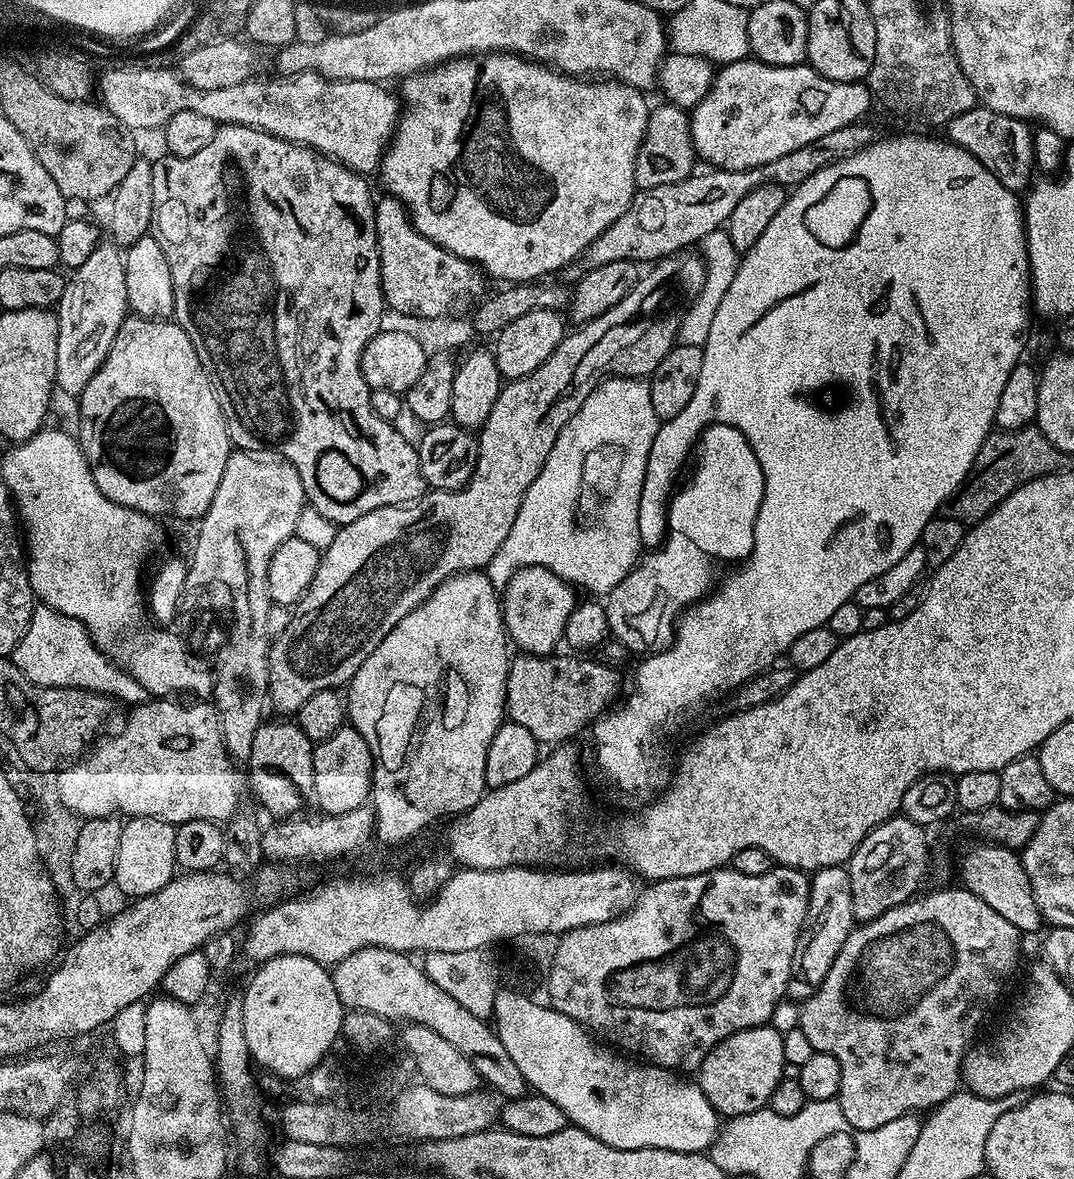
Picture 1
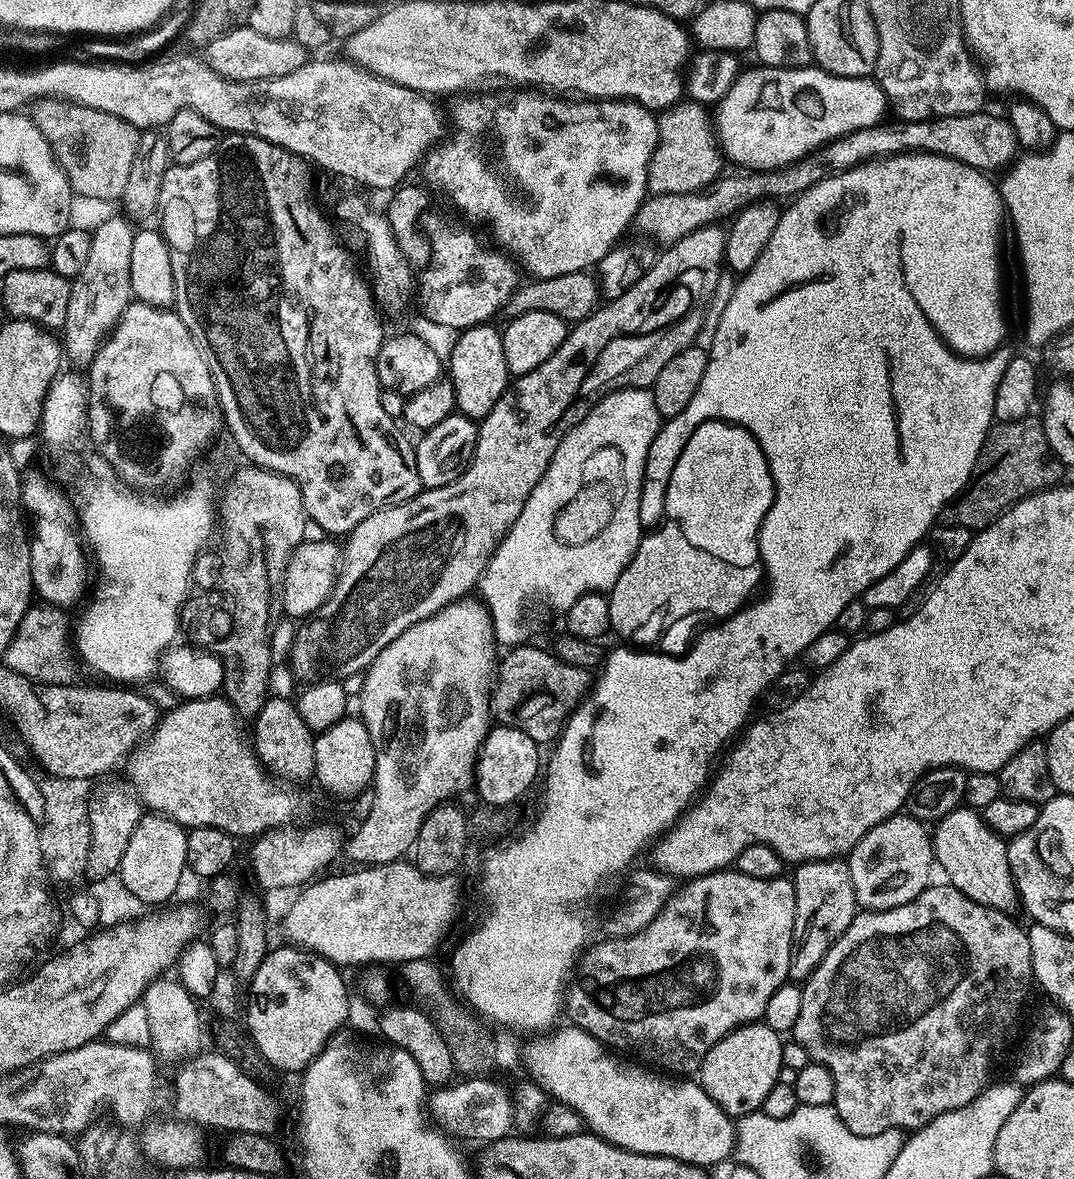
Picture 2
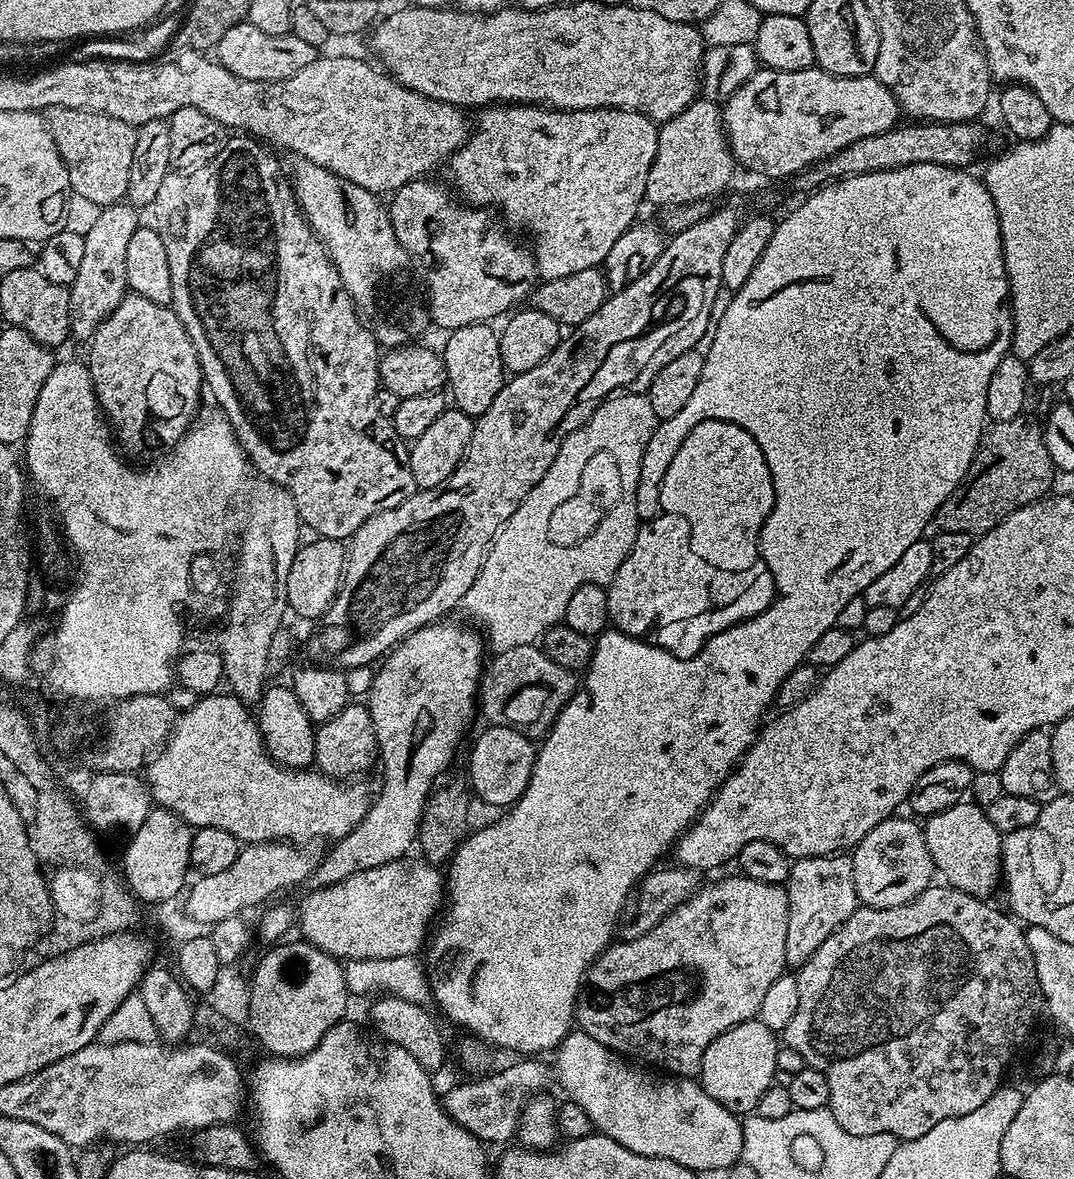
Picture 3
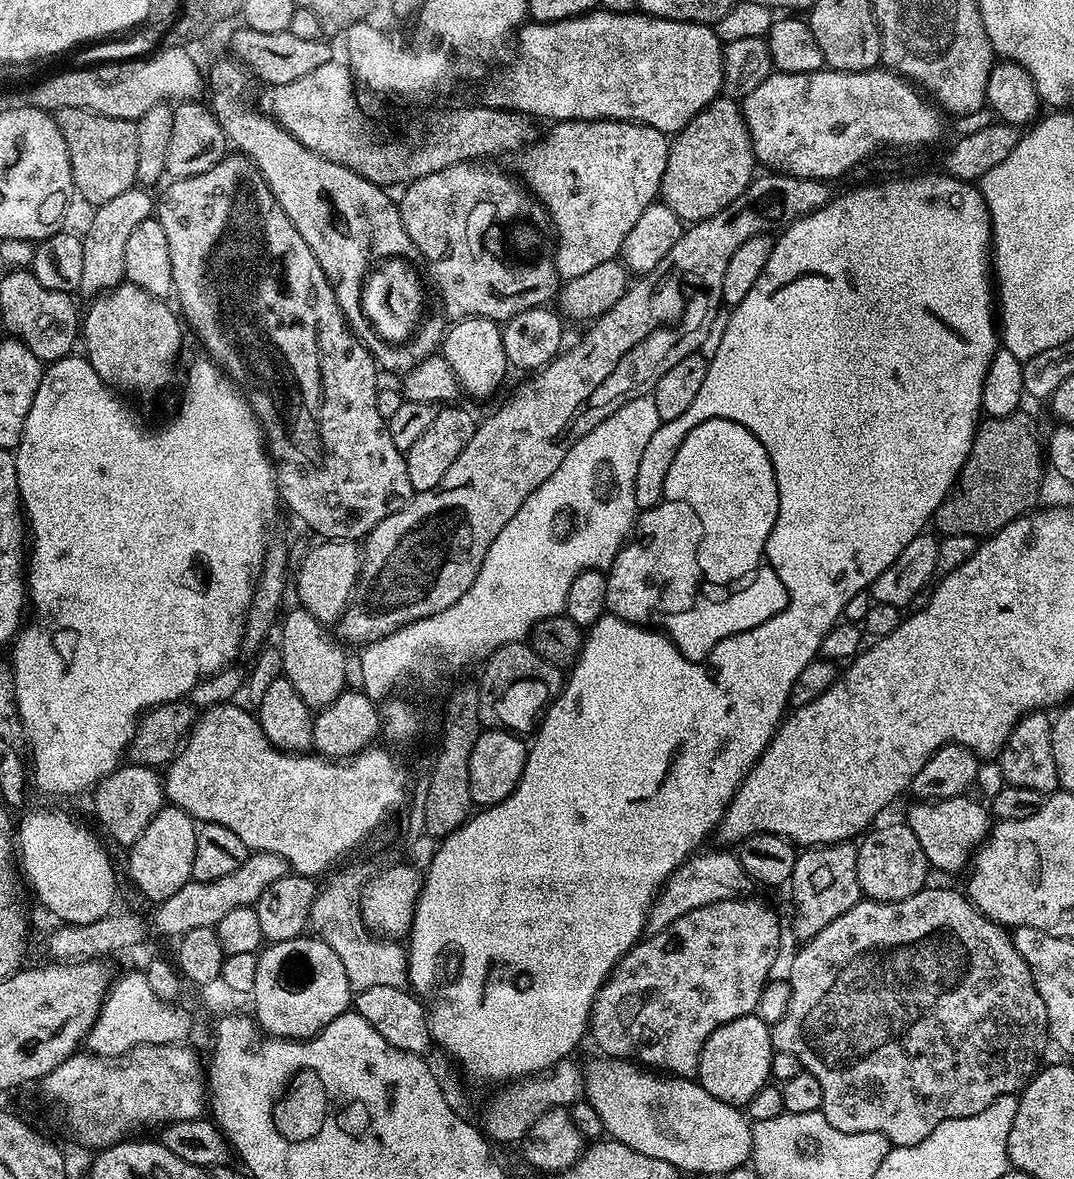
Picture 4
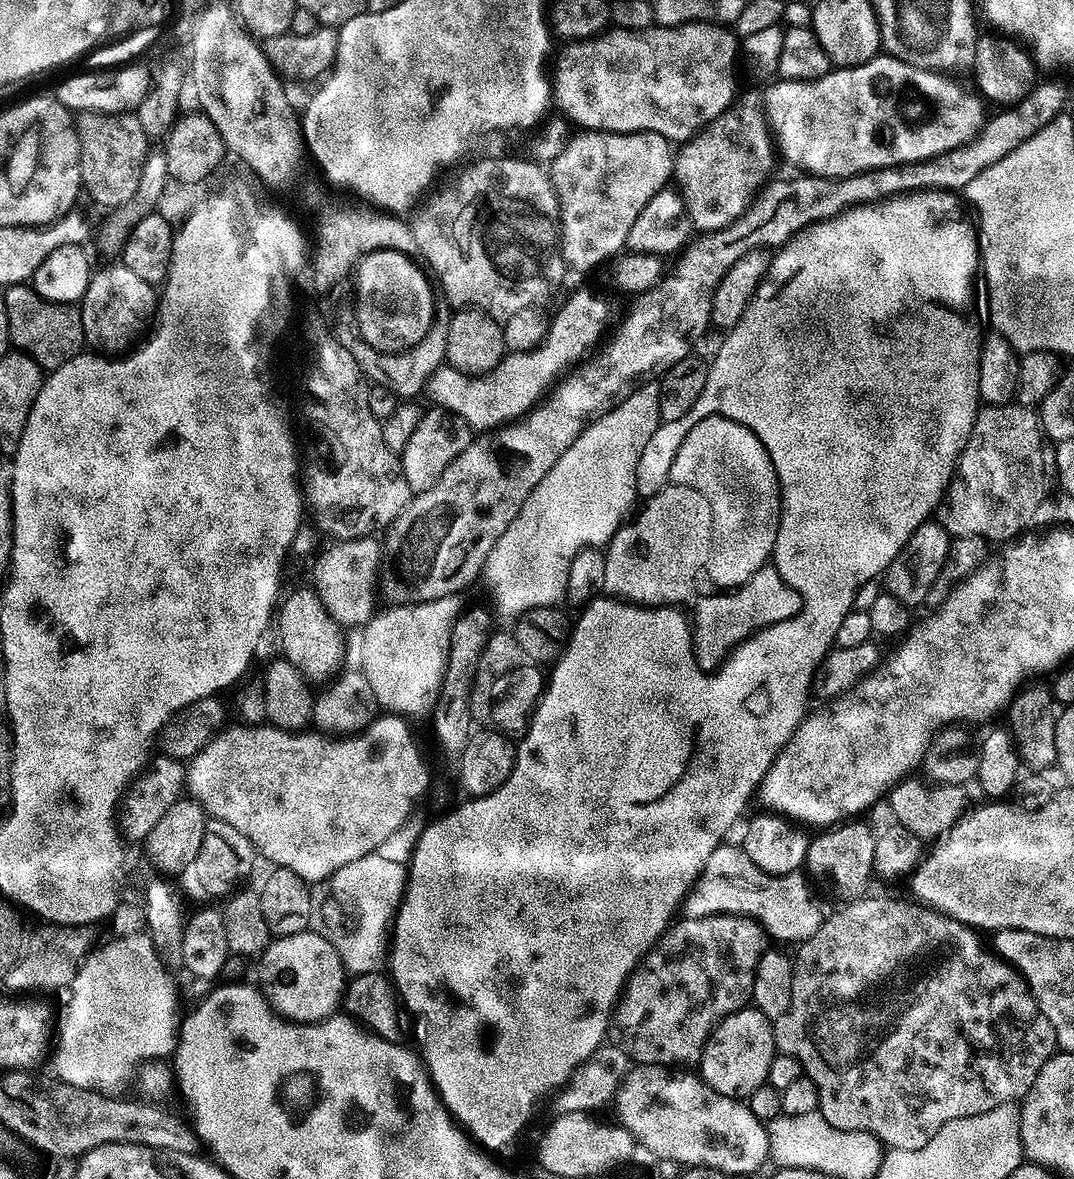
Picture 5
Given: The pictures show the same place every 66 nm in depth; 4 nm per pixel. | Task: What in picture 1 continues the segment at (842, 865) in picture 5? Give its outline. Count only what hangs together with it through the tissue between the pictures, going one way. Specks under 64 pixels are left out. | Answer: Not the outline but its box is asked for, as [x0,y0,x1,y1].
[787,867,857,1002]

